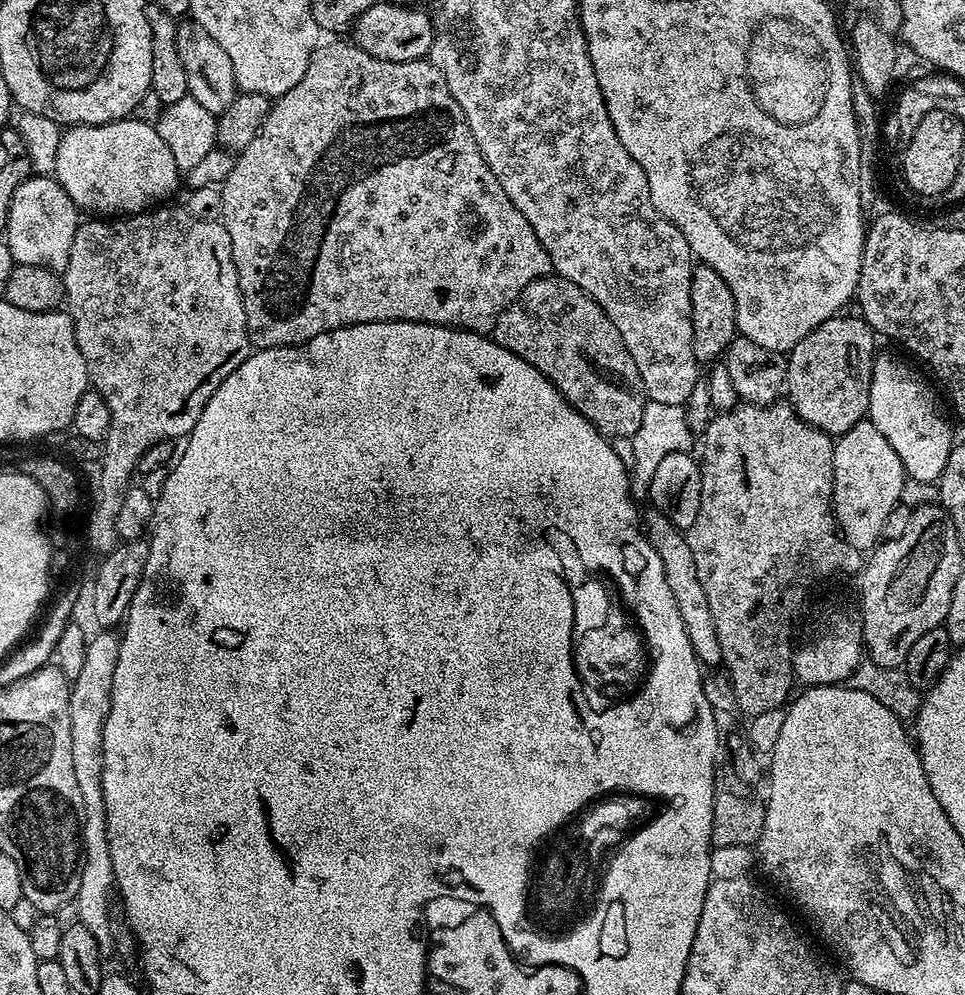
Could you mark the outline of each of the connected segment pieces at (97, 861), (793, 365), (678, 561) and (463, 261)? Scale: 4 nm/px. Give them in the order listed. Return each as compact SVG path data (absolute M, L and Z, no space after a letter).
M112 630L97 631L97 636L93 635L86 646L86 659L82 666L82 671L78 673L78 678L70 681L68 693L70 694L70 746L72 747L72 757L74 761L74 775L78 782L78 790L82 793L82 806L84 807L84 861L82 862L82 879L78 882L78 894L74 901L74 909L76 908L75 919L82 926L86 926L90 930L90 934L94 934L94 940L98 942L100 947L100 955L108 958L114 952L114 931L112 932L112 898L114 902L114 889L116 887L116 879L114 878L114 862L110 862L110 842L108 841L108 827L106 826L106 798L102 796L102 730L106 718L110 714L110 702L112 701L112 687L114 686L114 666L118 666L118 650L120 649L120 636Z
M837 314L822 322L787 353L786 400L810 426L837 437L868 414L872 361L878 355L877 333L859 315Z
M649 509L648 512L645 520L644 517L642 520L644 533L655 554L662 562L663 574L666 576L666 582L670 587L670 594L674 596L674 602L677 603L683 625L686 626L691 648L694 650L697 660L705 667L719 667L723 663L721 647L718 643L717 631L714 630L714 622L710 615L710 604L706 599L706 592L703 590L701 582L698 581L694 554L690 551L687 535L656 509Z
M347 39L329 40L332 40L329 44L324 42L317 47L298 86L271 101L262 130L258 130L254 142L250 142L246 150L238 153L234 170L219 185L222 194L220 220L230 234L230 250L238 270L242 302L246 306L249 345L256 350L293 348L330 330L387 320L437 324L458 328L461 332L491 333L502 310L506 310L530 282L552 272L552 263L542 242L538 242L538 234L534 234L534 228L526 222L522 210L506 198L506 190L502 190L498 178L494 178L494 170L486 166L486 158L482 158L478 142L474 142L474 134L470 134L462 106L454 102L446 78L442 78L431 60L386 62L366 54L366 50Z

